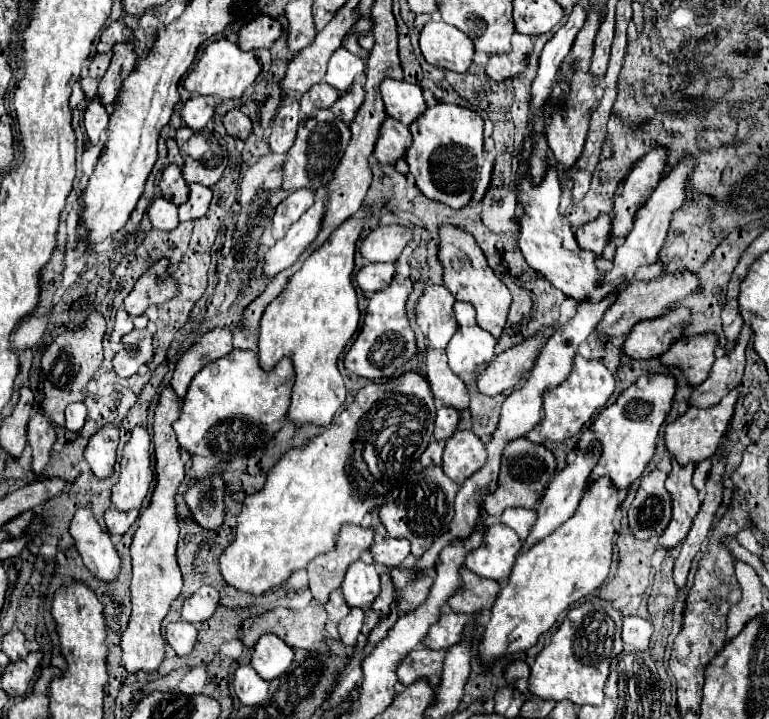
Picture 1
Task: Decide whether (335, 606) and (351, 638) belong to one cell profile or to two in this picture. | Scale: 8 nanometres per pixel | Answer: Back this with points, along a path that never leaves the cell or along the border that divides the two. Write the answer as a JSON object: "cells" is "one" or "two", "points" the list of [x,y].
{"cells":"two","points":[[339,637],[337,625],[345,617],[347,617],[348,612],[351,612],[351,608]]}

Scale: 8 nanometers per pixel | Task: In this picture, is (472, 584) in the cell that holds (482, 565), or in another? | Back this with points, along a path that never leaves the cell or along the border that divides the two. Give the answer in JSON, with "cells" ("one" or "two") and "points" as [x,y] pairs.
{"cells":"two","points":[[464,566],[469,571],[472,571],[473,573],[479,575],[479,577],[484,577],[487,579],[492,579],[493,581],[503,583]]}

